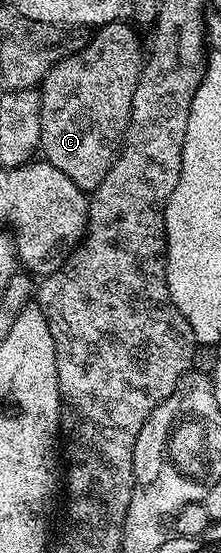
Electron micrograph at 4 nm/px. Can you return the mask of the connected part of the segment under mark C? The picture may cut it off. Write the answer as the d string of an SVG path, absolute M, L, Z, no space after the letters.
M118 19L100 26L96 30L94 37L90 36L85 42L85 47L78 53L72 53L69 57L64 57L60 63L49 68L49 73L41 80L39 92L41 95L41 147L40 152L43 154L44 160L51 163L51 167L59 167L59 171L63 171L63 175L67 175L67 179L71 179L71 183L75 183L75 187L91 191L95 187L99 187L99 183L103 183L103 175L107 175L107 171L113 166L113 158L119 152L119 146L125 135L125 128L129 122L131 115L131 99L135 99L135 87L139 83L139 75L141 74L141 66L143 64L143 41L137 38L138 30L132 24L124 25L124 20Z

